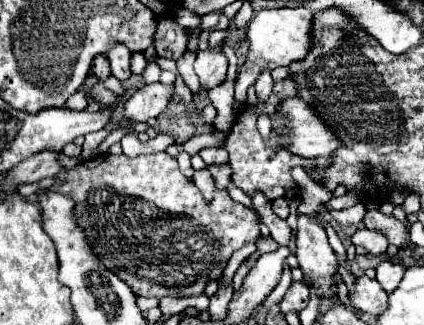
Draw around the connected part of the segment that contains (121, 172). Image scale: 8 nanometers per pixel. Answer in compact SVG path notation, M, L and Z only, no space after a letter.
M100 154L88 164L64 170L58 174L62 184L52 186L52 192L62 192L76 202L76 220L84 230L88 244L96 250L96 256L108 266L120 280L124 280L136 296L192 296L202 294L208 280L220 280L234 250L260 238L260 220L254 210L234 202L228 192L218 192L212 204L204 204L196 184L188 182L178 170L178 162L166 154L140 154L128 158L124 154Z

